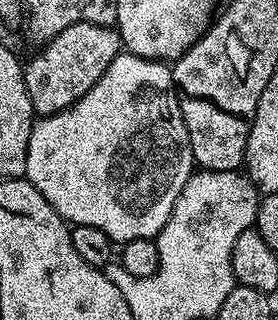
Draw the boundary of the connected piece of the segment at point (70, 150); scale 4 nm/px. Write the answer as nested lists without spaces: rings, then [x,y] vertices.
[[[123,50],[110,63],[108,70],[100,74],[100,82],[96,82],[96,86],[92,86],[92,90],[88,90],[84,98],[56,114],[41,117],[35,123],[28,138],[25,179],[29,180],[36,190],[40,190],[42,197],[62,215],[63,220],[71,225],[96,226],[96,230],[104,230],[104,234],[108,234],[108,238],[114,241],[115,245],[121,246],[136,238],[152,240],[157,237],[158,231],[164,226],[164,222],[168,222],[172,214],[172,206],[176,206],[176,198],[180,198],[180,190],[184,190],[184,182],[188,182],[188,178],[195,170],[192,142],[188,138],[188,126],[184,126],[184,118],[178,105],[178,90],[174,87],[171,65],[160,60],[145,60]]]

